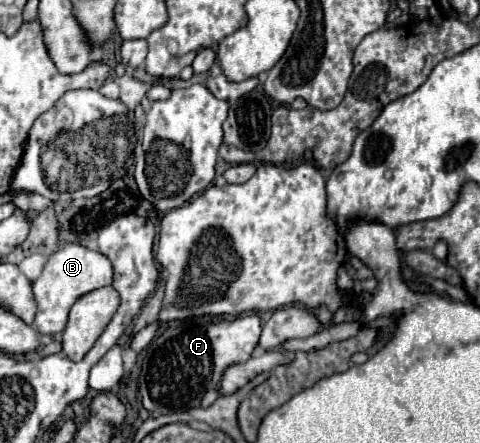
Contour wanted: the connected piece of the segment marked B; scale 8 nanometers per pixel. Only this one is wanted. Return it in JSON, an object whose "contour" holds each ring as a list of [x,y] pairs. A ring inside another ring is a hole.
{"contour":[[[66,244],[62,246],[60,250],[56,250],[40,278],[32,284],[32,292],[36,296],[36,302],[38,302],[38,312],[36,312],[36,320],[34,320],[34,328],[40,332],[40,334],[56,334],[56,332],[62,332],[64,326],[66,326],[66,320],[68,320],[68,310],[70,306],[86,292],[92,292],[96,288],[102,288],[102,286],[110,286],[112,284],[112,262],[96,252],[96,250],[90,250],[82,244]]]}

